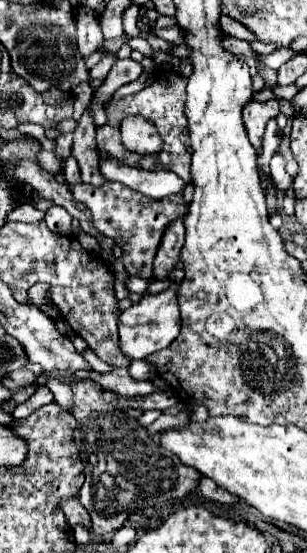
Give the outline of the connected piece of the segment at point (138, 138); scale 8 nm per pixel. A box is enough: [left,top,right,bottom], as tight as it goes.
[121,116,161,154]

